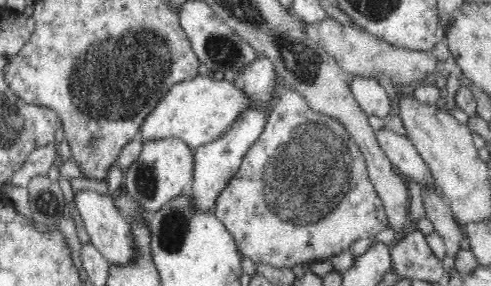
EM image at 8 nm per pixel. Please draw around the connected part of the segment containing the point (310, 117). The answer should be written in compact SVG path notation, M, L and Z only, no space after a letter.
M286 89L274 102L260 138L244 154L239 170L220 191L215 215L254 263L292 268L348 251L351 242L376 236L388 227L384 203L372 184L364 154L348 130L327 114L315 113L300 92Z

